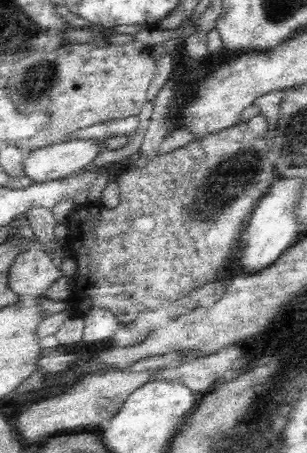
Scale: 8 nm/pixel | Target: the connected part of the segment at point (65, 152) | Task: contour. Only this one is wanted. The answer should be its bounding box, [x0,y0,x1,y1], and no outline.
[19,139,104,183]

